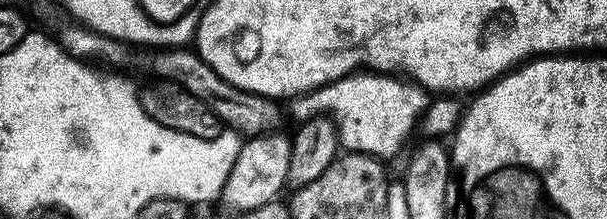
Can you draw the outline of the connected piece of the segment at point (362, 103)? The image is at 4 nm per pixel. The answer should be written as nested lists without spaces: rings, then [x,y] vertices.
[[[356,72],[329,82],[326,86],[319,87],[318,97],[331,102],[329,117],[335,123],[339,141],[348,151],[360,154],[370,154],[380,160],[387,160],[390,154],[395,154],[403,146],[403,141],[411,134],[411,129],[416,129],[421,115],[429,105],[428,91],[422,86],[416,86],[407,80],[400,80],[395,76],[388,76],[378,72]]]

